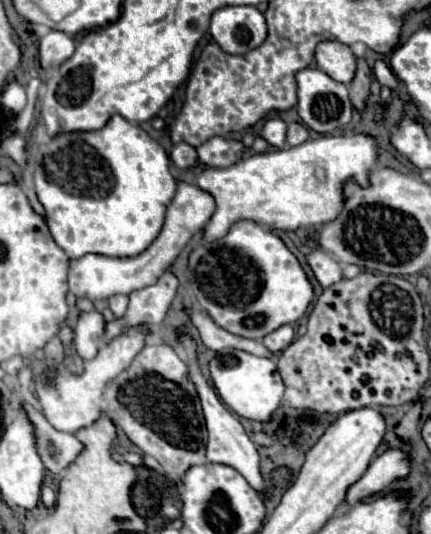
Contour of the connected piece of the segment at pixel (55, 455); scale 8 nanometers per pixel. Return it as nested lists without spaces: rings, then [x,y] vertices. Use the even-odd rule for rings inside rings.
[[[50,427],[50,435],[40,435],[38,451],[48,471],[60,473],[84,451],[84,445],[74,433],[58,433],[54,427]]]

